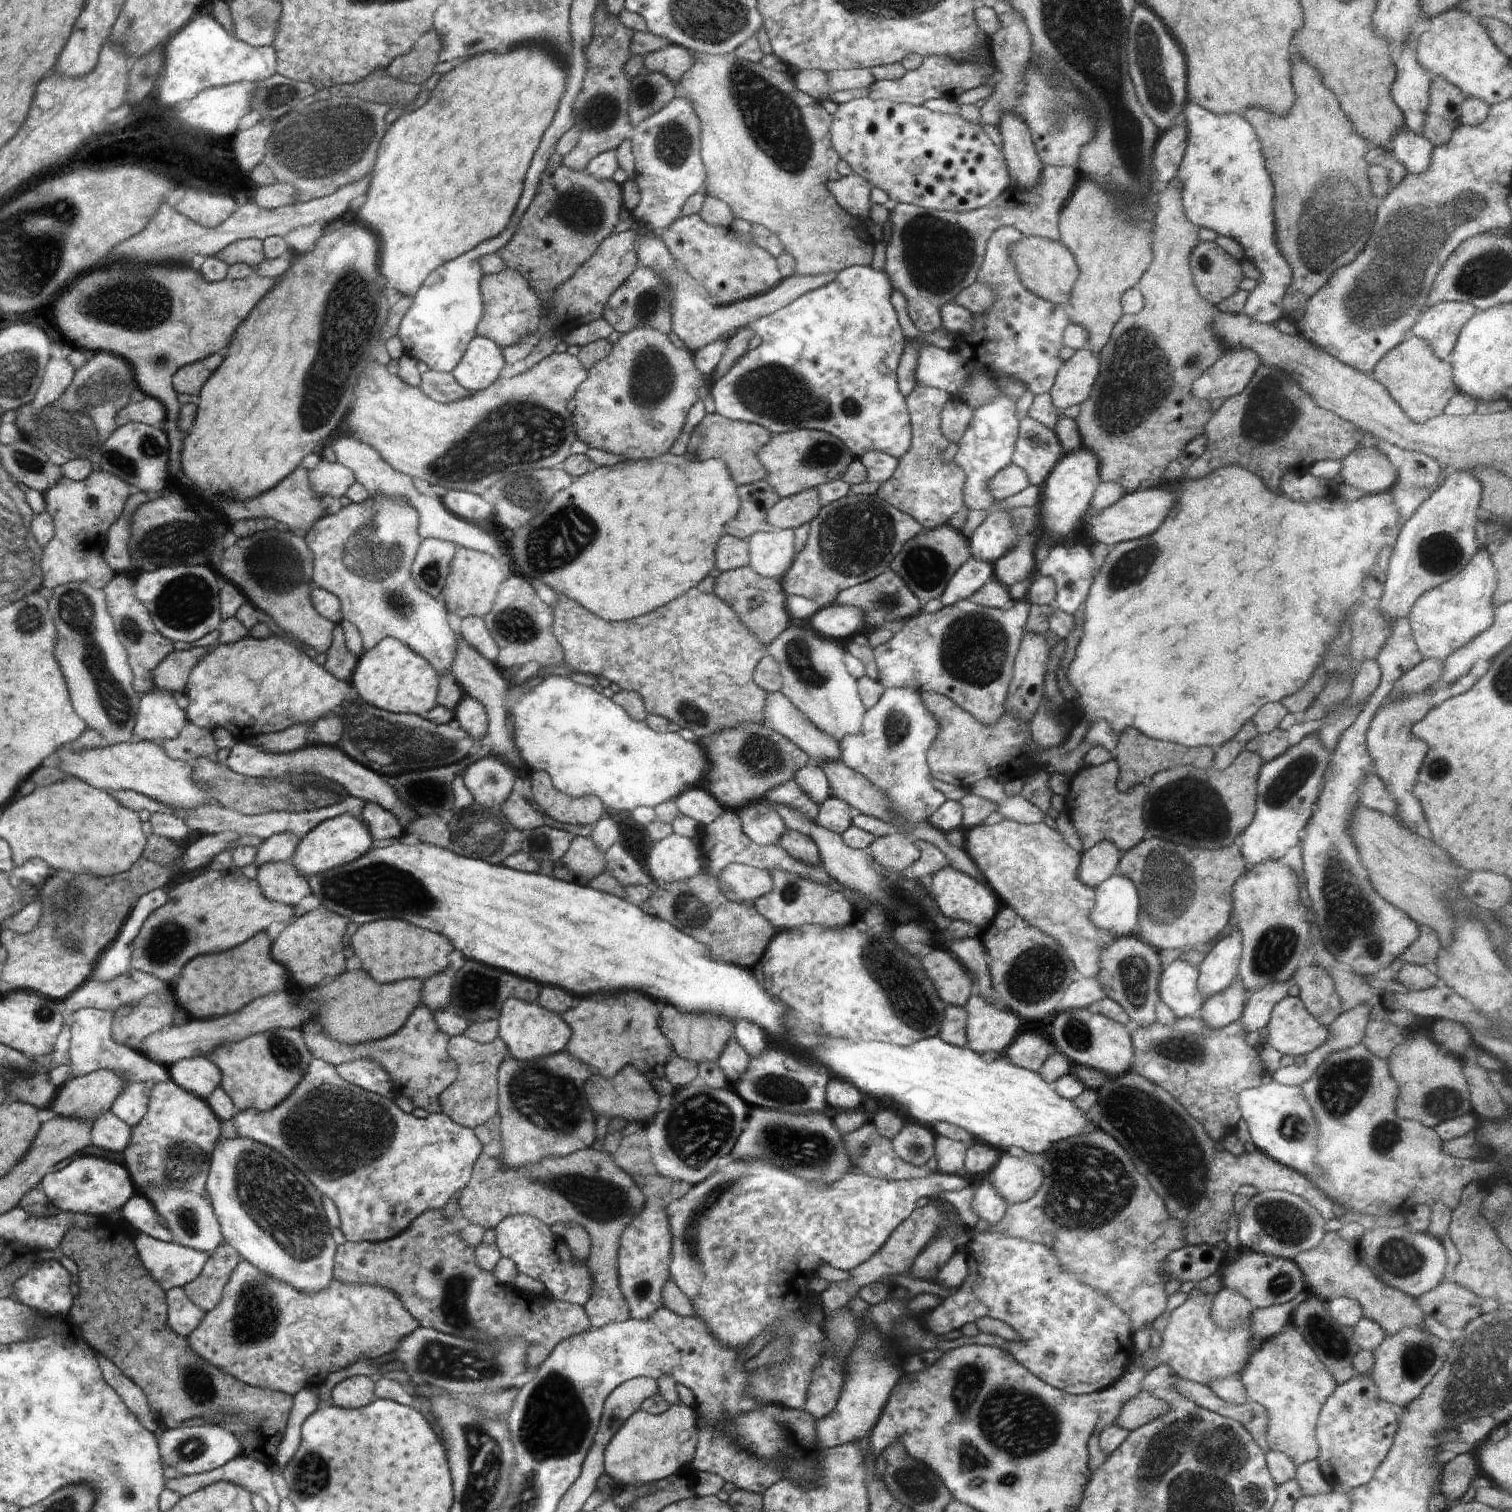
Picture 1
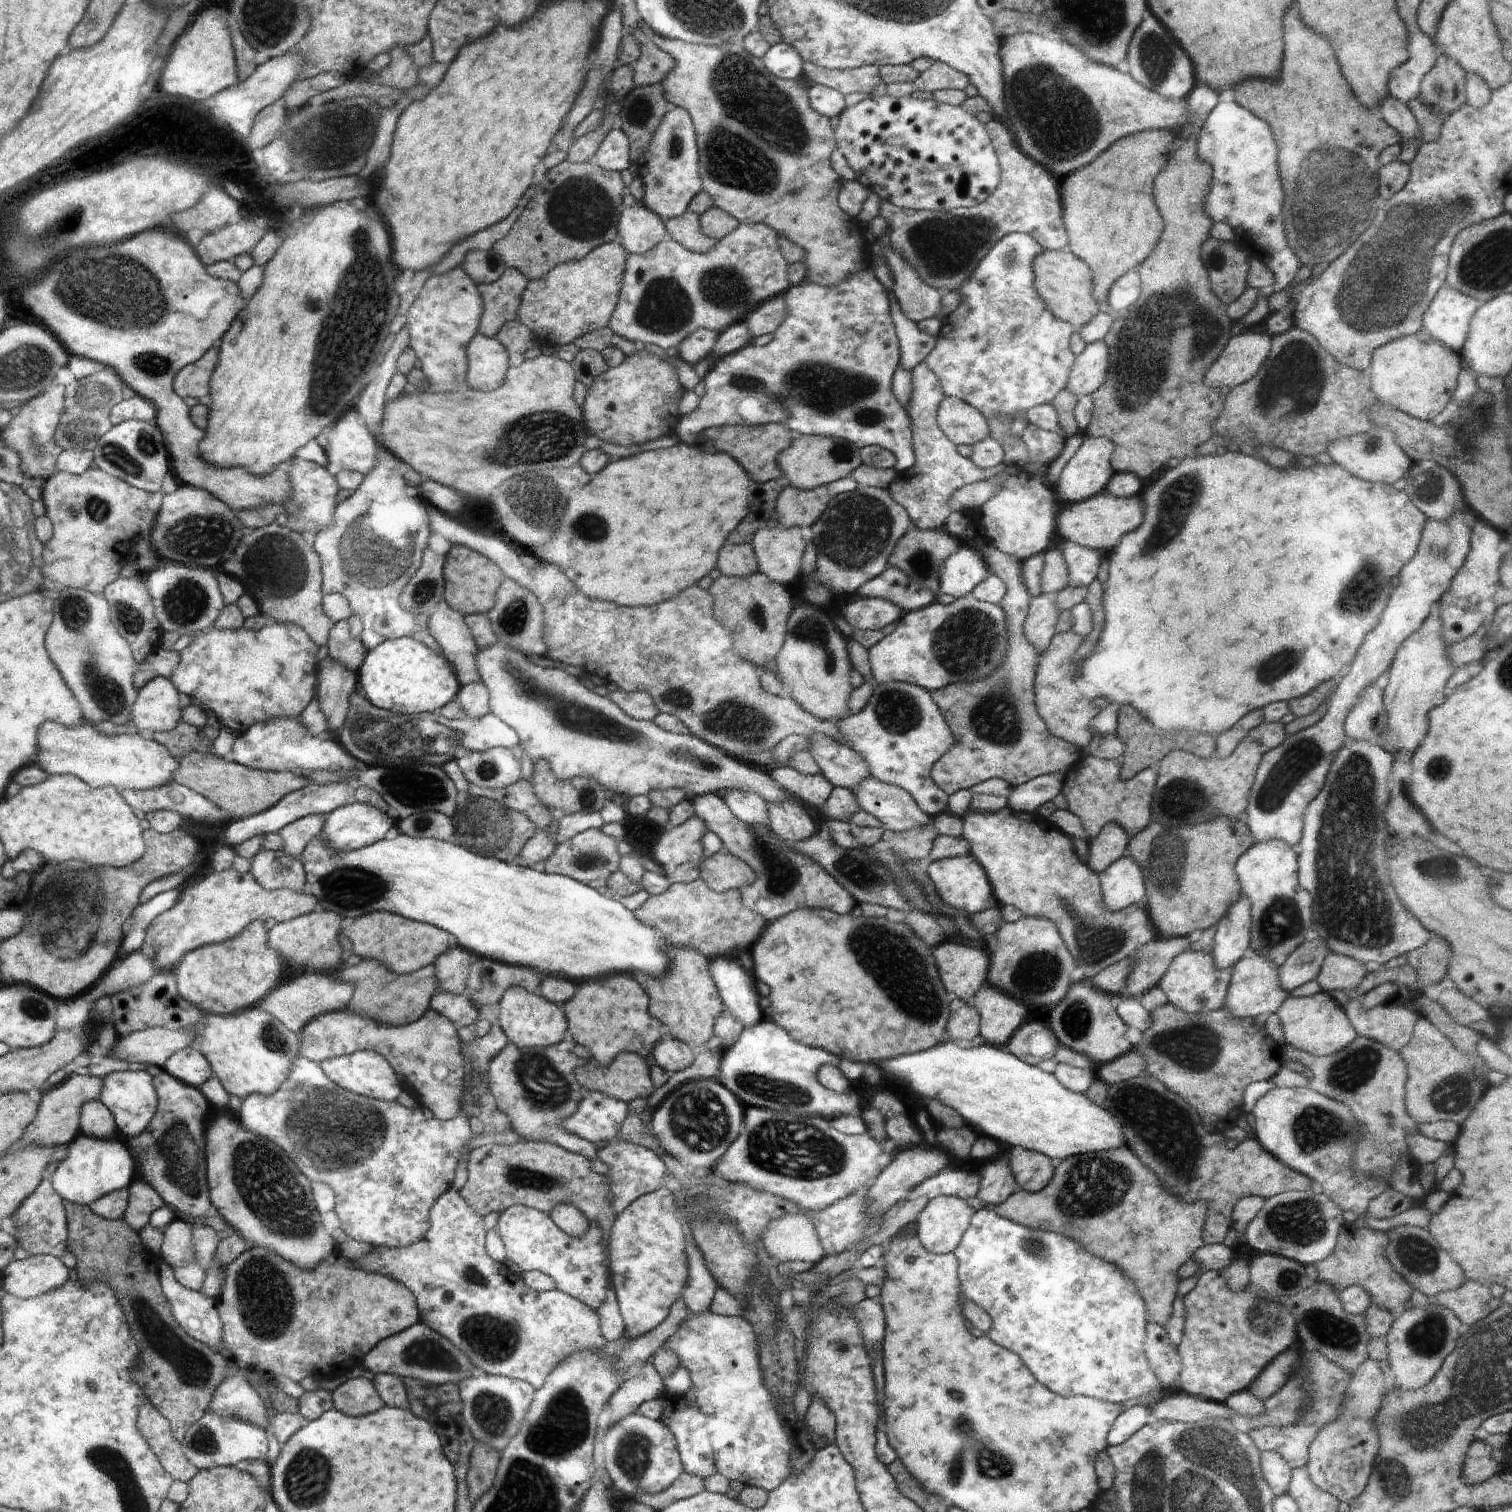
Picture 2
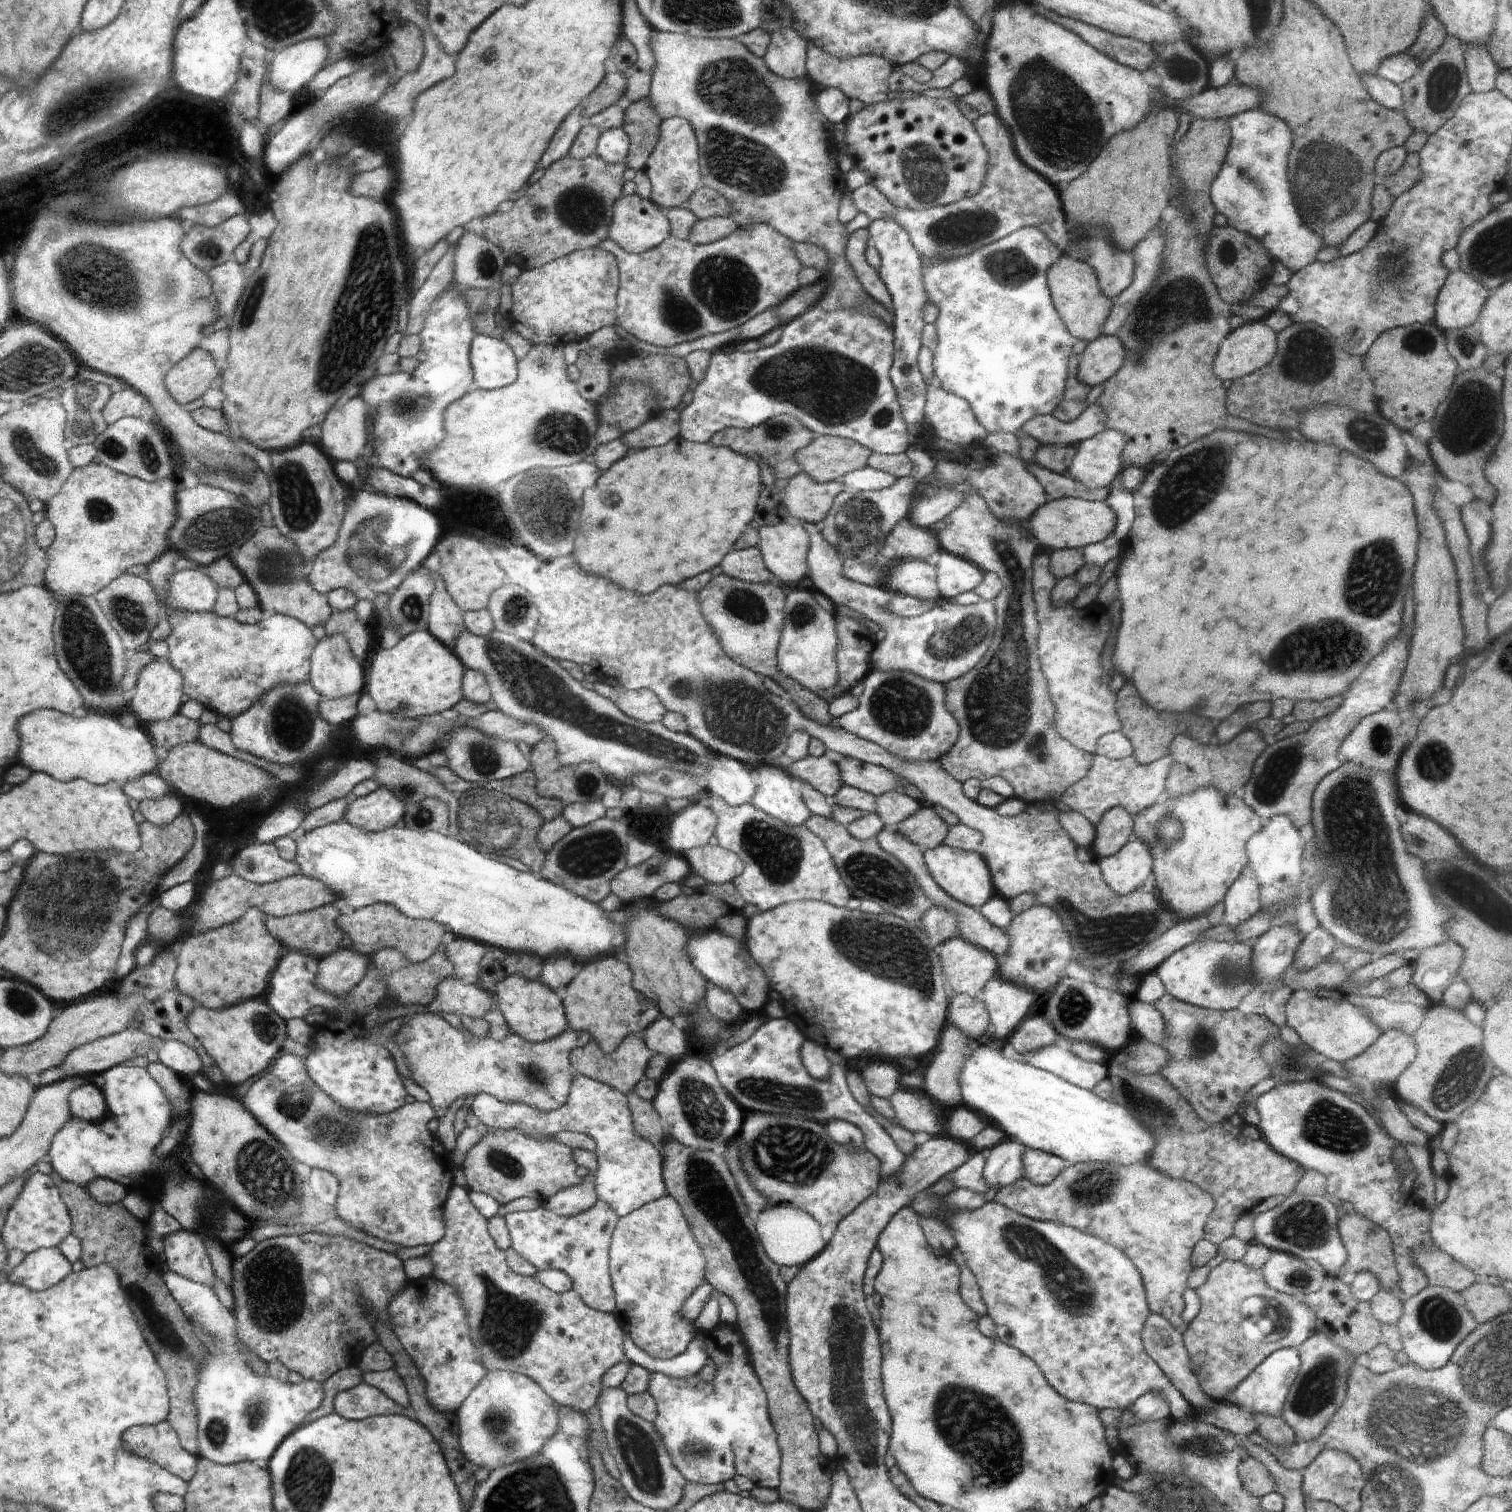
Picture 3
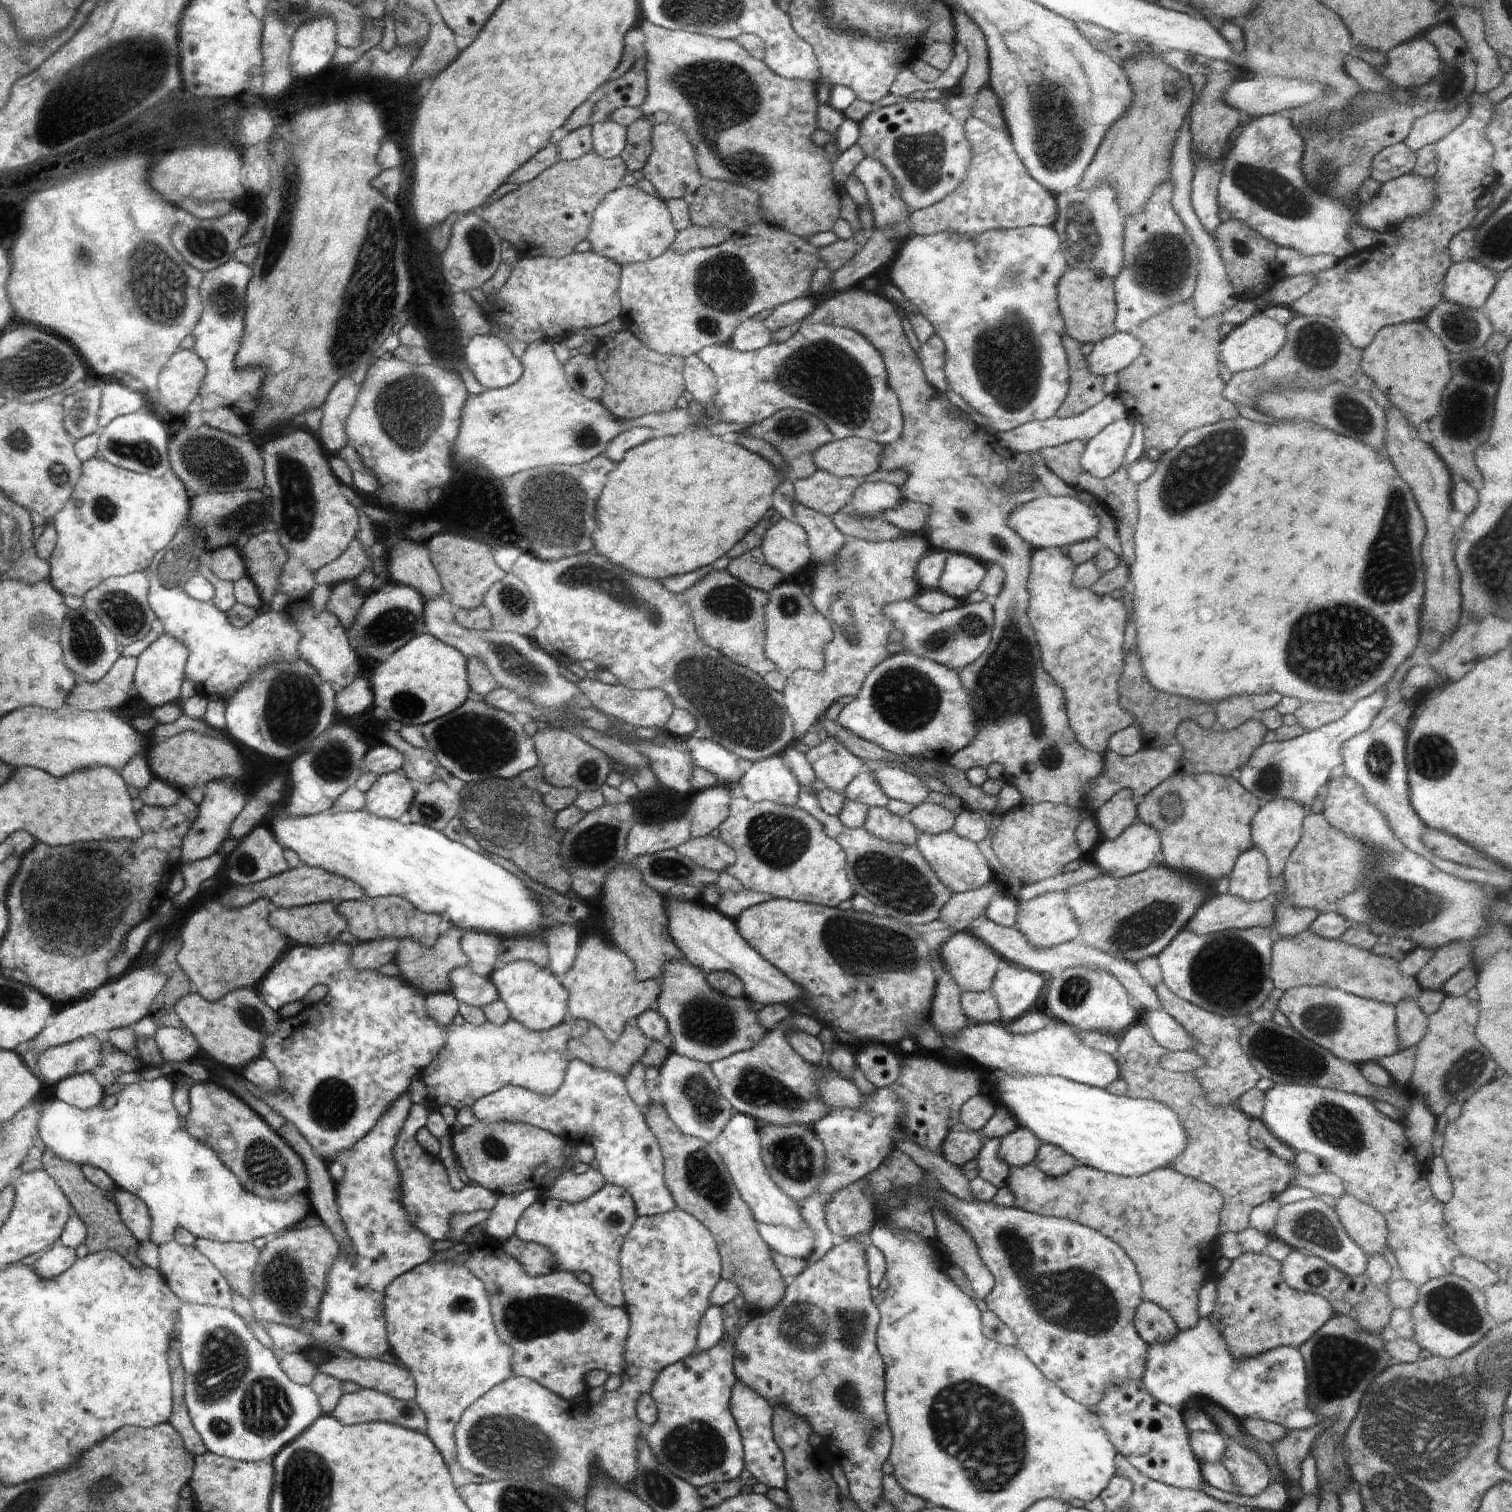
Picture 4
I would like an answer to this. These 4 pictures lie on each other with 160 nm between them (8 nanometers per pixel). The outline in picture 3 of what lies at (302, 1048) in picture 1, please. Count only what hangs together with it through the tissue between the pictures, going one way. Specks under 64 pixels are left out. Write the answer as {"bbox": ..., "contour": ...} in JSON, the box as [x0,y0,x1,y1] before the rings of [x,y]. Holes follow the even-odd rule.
{"bbox":[186,998,288,1085],"contour":[[[252,998],[250,1002],[240,1002],[238,1006],[232,1005],[219,1009],[209,1009],[205,1006],[198,1006],[186,1013],[186,1024],[190,1032],[200,1039],[206,1054],[210,1055],[220,1070],[227,1076],[227,1082],[237,1085],[247,1085],[262,1073],[268,1070],[268,1066],[274,1062],[278,1052],[282,1050],[284,1040],[288,1038],[286,1020],[279,1016],[262,998]]]}

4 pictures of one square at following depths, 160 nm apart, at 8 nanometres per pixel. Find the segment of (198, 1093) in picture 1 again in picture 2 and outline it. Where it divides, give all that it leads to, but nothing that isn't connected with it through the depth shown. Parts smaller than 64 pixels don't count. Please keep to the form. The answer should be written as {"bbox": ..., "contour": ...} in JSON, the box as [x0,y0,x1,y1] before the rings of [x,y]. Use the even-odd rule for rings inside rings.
{"bbox":[163,1046,214,1089],"contour":[[[192,1046],[177,1050],[163,1068],[174,1078],[197,1089],[205,1080],[214,1075],[205,1055]]]}

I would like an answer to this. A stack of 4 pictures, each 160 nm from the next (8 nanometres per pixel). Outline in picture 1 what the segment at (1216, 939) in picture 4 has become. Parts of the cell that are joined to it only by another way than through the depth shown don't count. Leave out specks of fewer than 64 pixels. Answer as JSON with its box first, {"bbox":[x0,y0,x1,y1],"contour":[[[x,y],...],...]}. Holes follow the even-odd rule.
{"bbox":[1158,959,1207,1018],"contour":[[[1179,959],[1161,972],[1158,992],[1175,1018],[1195,1016],[1207,1000],[1196,986],[1198,974],[1198,966]]]}

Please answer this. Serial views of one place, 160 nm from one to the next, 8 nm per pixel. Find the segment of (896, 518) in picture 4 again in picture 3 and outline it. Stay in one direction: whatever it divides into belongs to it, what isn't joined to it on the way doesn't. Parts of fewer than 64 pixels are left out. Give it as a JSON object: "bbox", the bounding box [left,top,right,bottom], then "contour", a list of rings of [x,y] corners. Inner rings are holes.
{"bbox":[907,489,963,530],"contour":[[[944,489],[933,497],[924,496],[912,505],[907,516],[908,520],[917,527],[929,530],[929,526],[952,512],[963,499],[963,494],[958,491]]]}

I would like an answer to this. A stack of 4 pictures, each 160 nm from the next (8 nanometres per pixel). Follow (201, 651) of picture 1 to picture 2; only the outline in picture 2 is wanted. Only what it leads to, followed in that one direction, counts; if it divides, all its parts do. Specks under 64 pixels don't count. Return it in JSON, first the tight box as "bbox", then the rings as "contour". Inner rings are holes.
{"bbox":[134,647,180,692],"contour":[[[169,647],[158,650],[138,664],[138,673],[134,682],[136,689],[140,692],[144,685],[156,677],[172,678],[178,669],[178,664],[180,664],[178,652]]]}

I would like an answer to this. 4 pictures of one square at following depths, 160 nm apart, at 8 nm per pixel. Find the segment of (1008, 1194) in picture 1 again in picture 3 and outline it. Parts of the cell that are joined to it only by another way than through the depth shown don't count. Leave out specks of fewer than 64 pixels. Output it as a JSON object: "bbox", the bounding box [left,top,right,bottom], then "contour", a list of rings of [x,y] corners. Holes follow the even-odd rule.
{"bbox":[1023,1148,1071,1185],"contour":[[[1026,1148],[1023,1154],[1023,1165],[1024,1177],[1034,1184],[1045,1185],[1052,1182],[1059,1175],[1060,1170],[1068,1168],[1071,1163],[1041,1150]]]}

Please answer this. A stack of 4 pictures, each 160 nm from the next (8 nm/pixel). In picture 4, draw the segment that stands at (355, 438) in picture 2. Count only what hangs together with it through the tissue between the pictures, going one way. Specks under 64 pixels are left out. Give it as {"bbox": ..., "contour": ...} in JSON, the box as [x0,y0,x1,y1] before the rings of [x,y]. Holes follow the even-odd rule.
{"bbox":[318,376,358,456],"contour":[[[352,376],[342,377],[342,382],[336,384],[336,388],[329,393],[326,402],[321,406],[322,416],[318,434],[332,456],[341,452],[348,444],[346,426],[356,406],[358,394]]]}

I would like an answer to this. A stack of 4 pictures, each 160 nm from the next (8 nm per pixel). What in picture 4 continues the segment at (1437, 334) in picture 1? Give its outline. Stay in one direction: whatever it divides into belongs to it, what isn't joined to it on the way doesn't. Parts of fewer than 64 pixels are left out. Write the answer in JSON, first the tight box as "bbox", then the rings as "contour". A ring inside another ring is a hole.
{"bbox":[1443,258,1498,309],"contour":[[[1463,258],[1452,263],[1445,274],[1443,298],[1468,309],[1482,309],[1498,276],[1478,261]]]}

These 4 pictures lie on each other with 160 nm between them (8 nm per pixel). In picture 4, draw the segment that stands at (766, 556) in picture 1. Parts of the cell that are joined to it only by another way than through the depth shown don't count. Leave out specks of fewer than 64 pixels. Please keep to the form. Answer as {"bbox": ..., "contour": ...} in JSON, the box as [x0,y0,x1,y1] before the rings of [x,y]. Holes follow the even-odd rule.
{"bbox":[760,517,813,580],"contour":[[[784,517],[766,529],[760,547],[764,560],[783,572],[787,580],[808,567],[813,558],[804,527]]]}

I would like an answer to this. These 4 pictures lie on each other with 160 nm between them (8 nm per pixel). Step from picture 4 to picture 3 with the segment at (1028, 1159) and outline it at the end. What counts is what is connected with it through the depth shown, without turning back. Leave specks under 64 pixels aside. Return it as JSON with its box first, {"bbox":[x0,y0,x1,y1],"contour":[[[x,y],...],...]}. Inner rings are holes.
{"bbox":[983,1138,1025,1190],"contour":[[[1010,1138],[988,1150],[983,1177],[989,1184],[989,1188],[998,1190],[1014,1184],[1019,1178],[1025,1176],[1023,1165],[1025,1150],[1025,1146],[1020,1141]]]}

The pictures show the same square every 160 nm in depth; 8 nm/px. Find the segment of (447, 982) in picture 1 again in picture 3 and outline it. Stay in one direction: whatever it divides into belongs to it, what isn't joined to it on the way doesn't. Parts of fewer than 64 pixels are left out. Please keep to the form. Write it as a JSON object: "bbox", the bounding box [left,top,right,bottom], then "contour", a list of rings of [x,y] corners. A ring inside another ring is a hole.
{"bbox":[444,937,492,984],"contour":[[[455,937],[444,948],[453,961],[452,976],[458,977],[466,984],[474,984],[480,976],[481,961],[492,947],[472,939]]]}

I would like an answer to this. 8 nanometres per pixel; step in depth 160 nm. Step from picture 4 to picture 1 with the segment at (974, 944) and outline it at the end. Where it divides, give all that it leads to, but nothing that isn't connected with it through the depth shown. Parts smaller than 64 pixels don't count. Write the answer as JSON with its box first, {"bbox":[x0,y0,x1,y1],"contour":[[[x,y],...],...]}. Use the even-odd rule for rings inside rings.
{"bbox":[918,947,975,1007],"contour":[[[933,947],[930,954],[919,958],[918,962],[944,1004],[965,1007],[966,1002],[975,994],[974,982],[946,948]]]}

